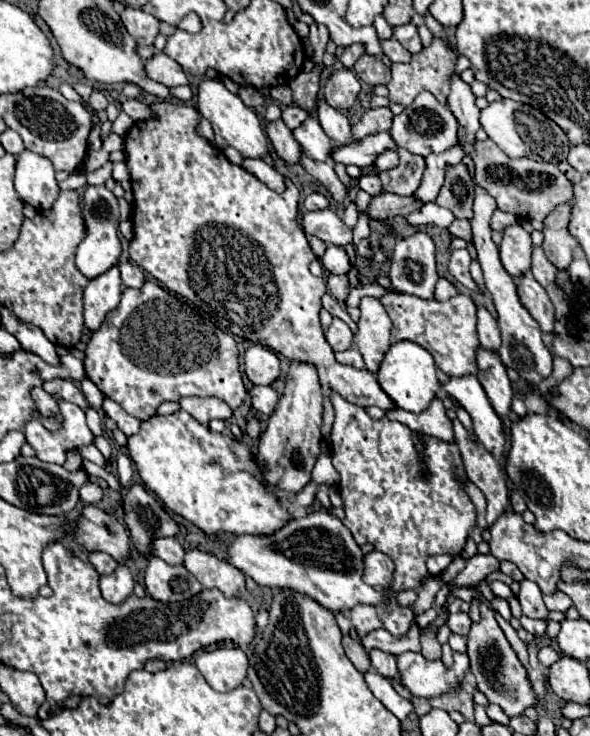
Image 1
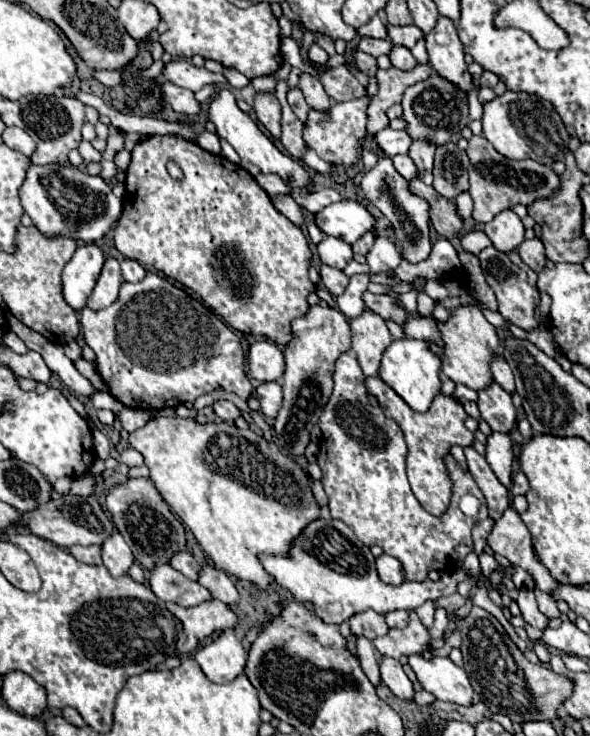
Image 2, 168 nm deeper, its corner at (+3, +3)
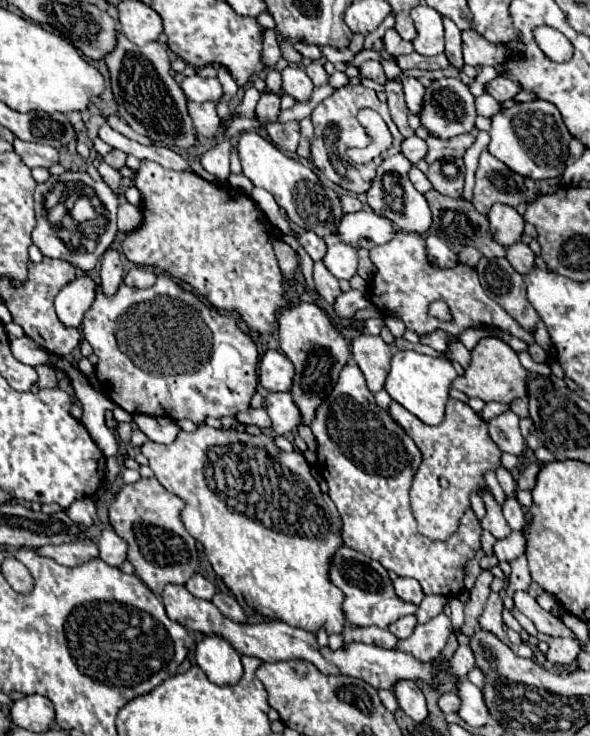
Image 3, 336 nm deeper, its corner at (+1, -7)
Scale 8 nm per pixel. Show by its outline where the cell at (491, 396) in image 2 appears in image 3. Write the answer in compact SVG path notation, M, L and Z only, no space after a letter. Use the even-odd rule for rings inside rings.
M507 411L507 413L487 421L487 425L489 425L491 439L497 443L497 447L501 451L507 451L511 455L523 453L525 439L519 429L519 419L517 419L517 415L513 415L513 411Z

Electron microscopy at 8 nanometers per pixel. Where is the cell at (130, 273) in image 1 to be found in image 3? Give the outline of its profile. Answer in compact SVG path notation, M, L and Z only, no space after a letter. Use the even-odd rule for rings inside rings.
M131 267L129 273L125 275L123 283L129 285L129 287L139 287L139 289L145 289L145 287L151 287L155 283L157 275L147 269L147 267Z

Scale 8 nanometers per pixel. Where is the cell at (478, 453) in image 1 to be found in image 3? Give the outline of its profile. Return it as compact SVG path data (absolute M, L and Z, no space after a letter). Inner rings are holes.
M485 491L483 501L485 501L485 507L487 507L487 515L485 515L483 521L481 521L481 527L487 529L487 531L491 531L491 533L495 535L495 539L505 539L505 537L509 537L511 529L509 529L509 525L505 523L505 517L503 517L501 507L497 505L495 497L493 497L489 491Z

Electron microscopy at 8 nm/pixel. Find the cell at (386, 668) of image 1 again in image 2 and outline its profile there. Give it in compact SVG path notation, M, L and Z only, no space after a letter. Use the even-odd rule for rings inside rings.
M381 657L379 661L379 671L381 671L381 681L399 697L399 699L411 699L413 697L413 683L405 675L401 663L391 657Z

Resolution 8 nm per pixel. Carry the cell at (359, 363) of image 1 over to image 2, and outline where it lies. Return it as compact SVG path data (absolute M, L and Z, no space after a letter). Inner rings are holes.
M343 353L335 363L333 393L325 405L319 427L323 439L319 443L321 457L319 467L323 473L323 487L329 497L329 511L333 519L347 523L363 543L379 545L387 555L401 561L407 581L427 579L427 571L451 571L449 555L459 543L473 545L471 527L487 517L487 503L469 475L463 471L453 455L447 455L447 473L453 485L453 495L443 515L433 515L413 495L405 475L407 445L399 425L385 417L379 407L369 403L367 389L363 385L365 375L359 367L355 353ZM471 493L479 499L479 515L467 517L459 509L459 499Z

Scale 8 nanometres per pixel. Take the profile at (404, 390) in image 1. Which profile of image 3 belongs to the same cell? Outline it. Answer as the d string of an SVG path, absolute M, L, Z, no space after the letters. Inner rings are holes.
M397 351L391 359L391 371L385 381L385 389L393 401L403 405L423 423L439 425L445 419L445 405L449 401L449 389L455 377L457 373L453 365L445 359L435 359L417 351Z

